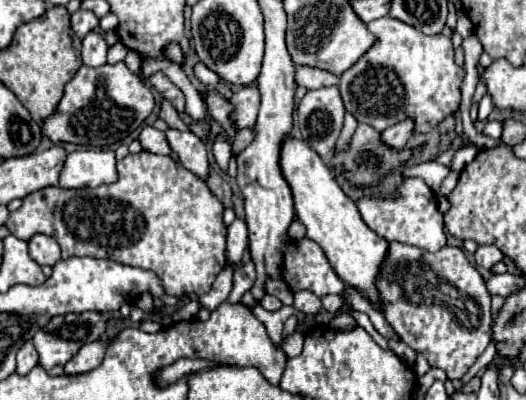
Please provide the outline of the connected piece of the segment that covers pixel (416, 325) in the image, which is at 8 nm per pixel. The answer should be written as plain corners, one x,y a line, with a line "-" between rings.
391,243
389,255
381,265
377,277
377,289
381,291
383,315
395,333
411,345
415,351
423,353
431,367
439,367
447,373
449,379
461,379
469,367
477,361
477,357
487,349
491,341
491,293
485,289
485,281
481,273
471,267
463,249
445,245
435,253
427,253
413,245

